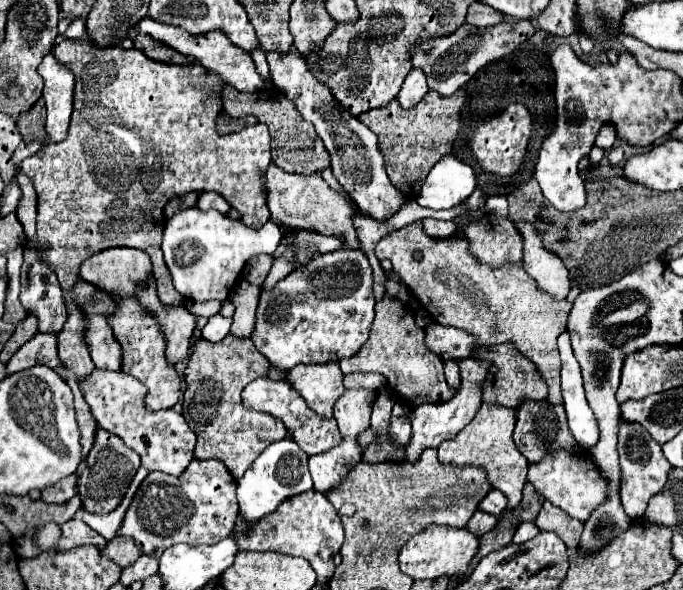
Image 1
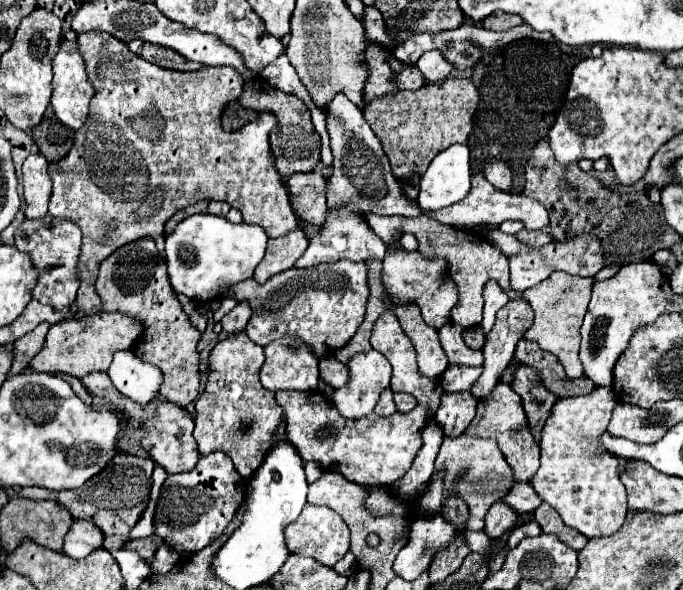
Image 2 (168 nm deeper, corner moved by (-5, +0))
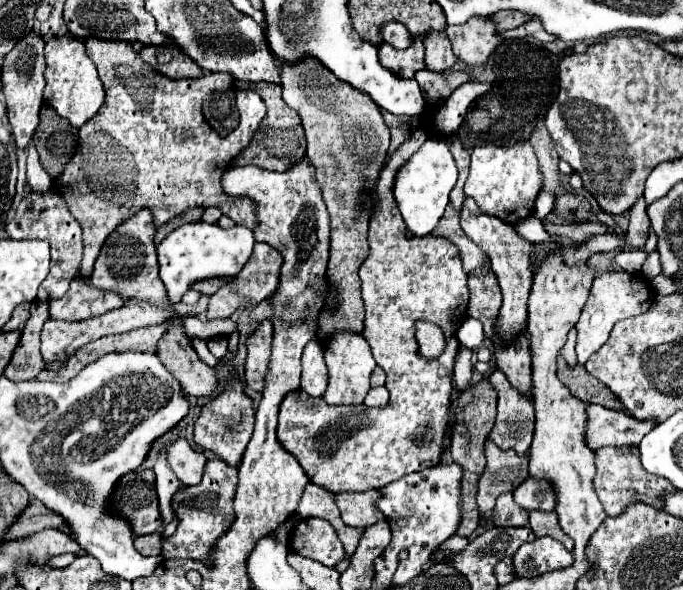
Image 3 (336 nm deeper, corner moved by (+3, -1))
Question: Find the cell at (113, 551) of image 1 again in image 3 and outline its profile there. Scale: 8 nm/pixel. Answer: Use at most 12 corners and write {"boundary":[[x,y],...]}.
{"boundary":[[161,533],[135,537],[141,555],[161,555]]}

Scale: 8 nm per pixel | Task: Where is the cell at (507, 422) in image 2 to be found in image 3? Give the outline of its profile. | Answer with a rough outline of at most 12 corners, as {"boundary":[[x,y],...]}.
{"boundary":[[499,369],[489,439],[525,455],[535,431],[533,395],[519,393]]}

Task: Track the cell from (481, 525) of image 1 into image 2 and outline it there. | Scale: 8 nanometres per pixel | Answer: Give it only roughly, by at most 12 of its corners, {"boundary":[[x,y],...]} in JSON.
{"boundary":[[495,502],[485,516],[489,538],[501,538],[517,520],[505,502]]}

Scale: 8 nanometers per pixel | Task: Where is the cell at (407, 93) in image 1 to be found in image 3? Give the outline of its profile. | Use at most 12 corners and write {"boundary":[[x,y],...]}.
{"boundary":[[427,31],[425,63],[431,71],[449,71],[457,57],[441,31]]}

